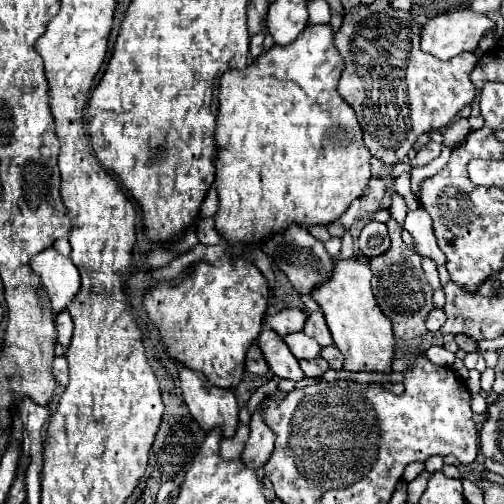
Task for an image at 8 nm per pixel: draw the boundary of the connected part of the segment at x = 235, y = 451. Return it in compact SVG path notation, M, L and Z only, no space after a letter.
M240 423L238 425L238 431L234 437L224 437L222 443L220 443L220 449L222 449L222 455L224 459L236 459L242 455L242 449L248 441L248 433L250 433L250 427Z

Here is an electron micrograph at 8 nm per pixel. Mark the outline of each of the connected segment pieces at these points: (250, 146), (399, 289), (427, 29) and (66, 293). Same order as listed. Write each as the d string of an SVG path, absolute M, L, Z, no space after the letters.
M308 25L294 43L274 45L256 57L246 69L228 69L220 77L220 115L216 121L216 185L220 209L216 227L230 245L250 245L290 223L302 227L336 221L350 203L360 197L370 179L370 151L362 141L362 129L354 109L336 91L344 71L344 59L334 45L332 25Z
M390 217L386 227L388 227L388 233L392 239L390 249L384 255L368 261L370 269L374 273L372 289L374 289L380 309L392 323L394 337L408 341L408 339L414 339L414 337L420 337L426 333L424 321L426 321L426 315L432 311L432 289L430 289L428 281L424 277L424 271L420 267L422 257L412 247L408 247L400 237L402 225Z
M472 9L448 11L422 27L420 47L446 61L462 51L474 51L478 41L494 27L496 23L486 13L476 13Z
M54 247L34 255L32 271L40 277L40 287L50 299L54 315L64 311L80 291L80 275L70 257L60 255Z

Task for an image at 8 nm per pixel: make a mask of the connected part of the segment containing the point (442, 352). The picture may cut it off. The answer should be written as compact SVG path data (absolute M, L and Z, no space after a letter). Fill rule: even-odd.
M442 345L430 347L430 349L426 351L426 357L428 357L432 363L442 365L442 367L450 367L450 365L456 361L456 355L450 353L450 351L446 351Z

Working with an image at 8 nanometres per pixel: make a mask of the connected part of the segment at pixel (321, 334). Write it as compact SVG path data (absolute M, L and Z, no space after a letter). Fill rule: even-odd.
M314 311L308 315L306 319L306 325L304 325L304 333L312 339L316 339L320 343L320 347L326 347L326 345L332 345L332 335L328 331L328 325L324 321L324 315L322 311Z

